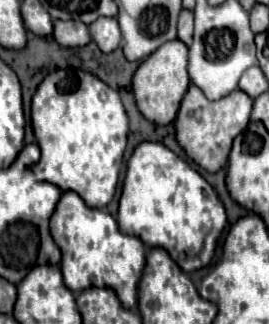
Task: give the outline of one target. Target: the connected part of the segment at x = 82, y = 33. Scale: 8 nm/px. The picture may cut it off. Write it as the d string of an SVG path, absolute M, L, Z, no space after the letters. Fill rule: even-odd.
M55 21L53 37L63 47L83 47L91 43L91 33L87 25L79 25L79 21Z

